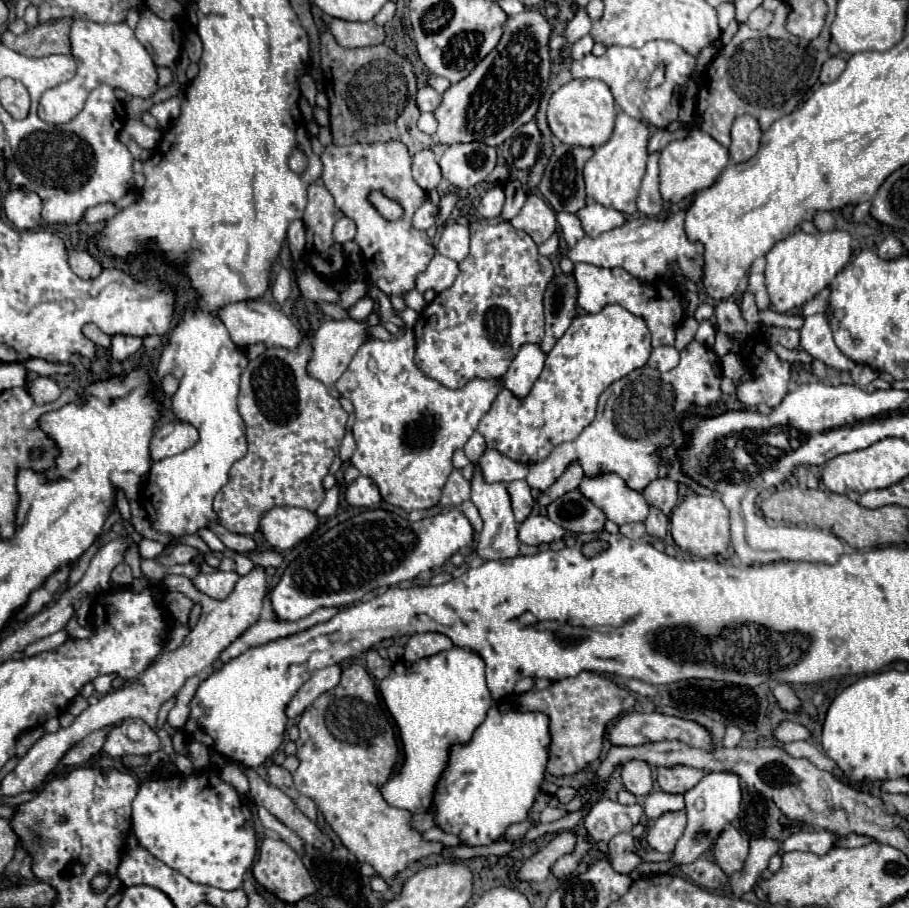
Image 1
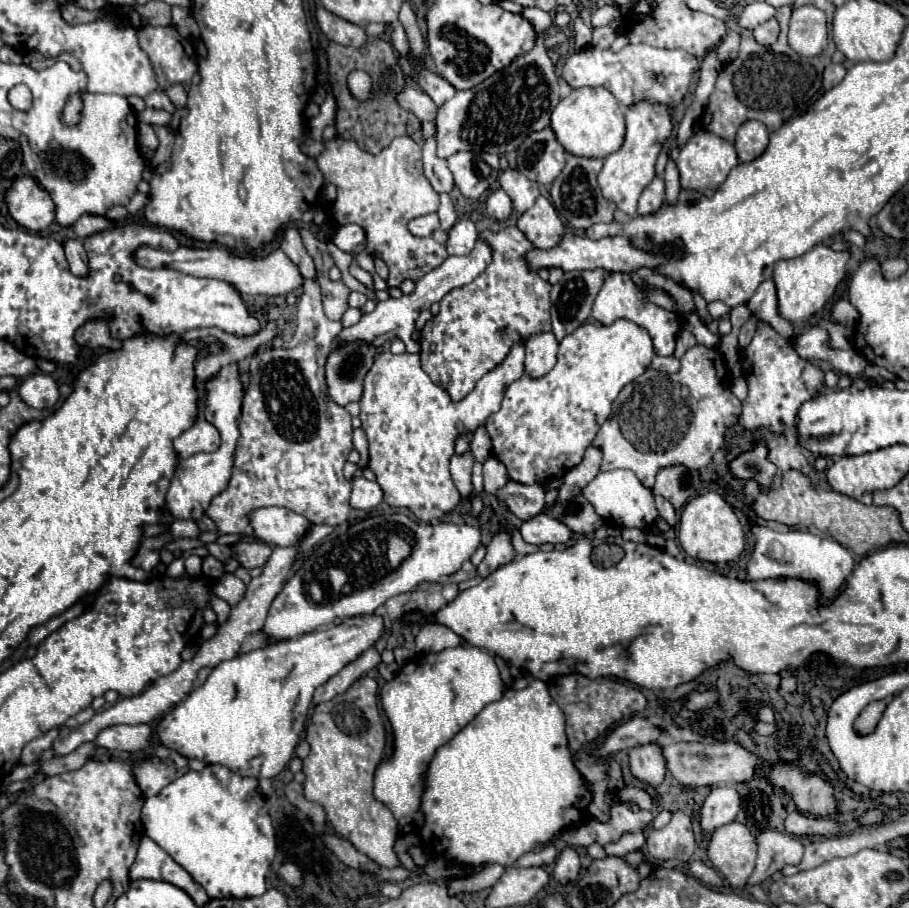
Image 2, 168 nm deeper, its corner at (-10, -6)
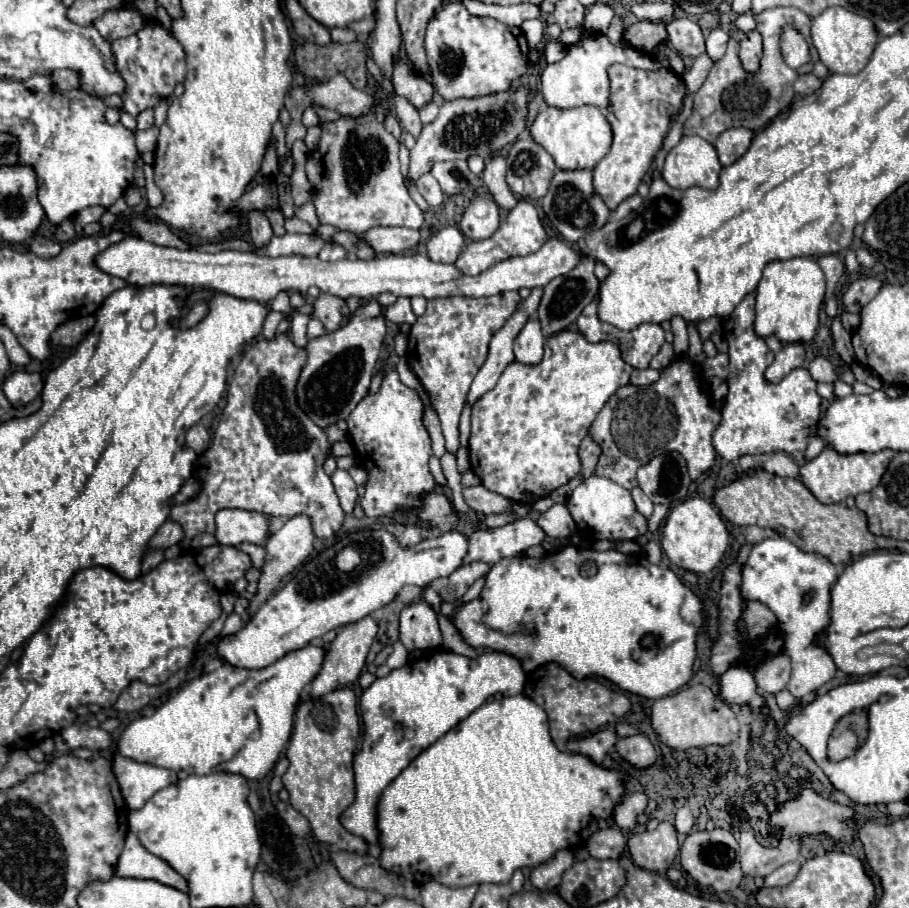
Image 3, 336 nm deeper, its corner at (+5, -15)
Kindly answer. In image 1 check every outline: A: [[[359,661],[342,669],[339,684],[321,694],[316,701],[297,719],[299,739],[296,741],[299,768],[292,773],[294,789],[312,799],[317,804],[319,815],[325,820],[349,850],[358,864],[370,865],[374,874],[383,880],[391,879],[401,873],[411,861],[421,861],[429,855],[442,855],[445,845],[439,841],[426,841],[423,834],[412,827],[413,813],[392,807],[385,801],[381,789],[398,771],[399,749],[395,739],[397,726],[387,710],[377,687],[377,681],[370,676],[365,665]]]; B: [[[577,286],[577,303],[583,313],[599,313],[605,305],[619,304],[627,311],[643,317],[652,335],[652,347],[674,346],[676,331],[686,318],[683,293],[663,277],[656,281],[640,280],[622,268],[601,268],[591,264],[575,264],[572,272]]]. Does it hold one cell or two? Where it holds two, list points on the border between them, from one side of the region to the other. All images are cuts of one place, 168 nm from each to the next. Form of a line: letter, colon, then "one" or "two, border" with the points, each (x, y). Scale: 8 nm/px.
A: one
B: one

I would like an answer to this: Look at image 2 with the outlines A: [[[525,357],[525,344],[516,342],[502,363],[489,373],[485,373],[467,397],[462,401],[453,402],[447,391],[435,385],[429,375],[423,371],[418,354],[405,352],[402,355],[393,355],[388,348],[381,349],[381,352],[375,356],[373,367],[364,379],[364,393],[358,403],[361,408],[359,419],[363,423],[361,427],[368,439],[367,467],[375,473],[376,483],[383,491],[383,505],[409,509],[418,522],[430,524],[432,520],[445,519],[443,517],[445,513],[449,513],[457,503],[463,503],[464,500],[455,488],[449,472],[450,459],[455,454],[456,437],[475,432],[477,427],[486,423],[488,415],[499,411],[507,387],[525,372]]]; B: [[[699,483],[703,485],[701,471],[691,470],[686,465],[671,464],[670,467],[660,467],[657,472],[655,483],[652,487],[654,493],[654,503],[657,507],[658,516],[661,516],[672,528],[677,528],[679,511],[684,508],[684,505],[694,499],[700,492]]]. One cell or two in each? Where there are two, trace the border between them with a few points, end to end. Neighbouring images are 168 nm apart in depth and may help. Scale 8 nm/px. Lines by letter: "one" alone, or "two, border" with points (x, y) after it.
A: one
B: two, border (654, 495), (660, 494), (666, 498), (677, 512)

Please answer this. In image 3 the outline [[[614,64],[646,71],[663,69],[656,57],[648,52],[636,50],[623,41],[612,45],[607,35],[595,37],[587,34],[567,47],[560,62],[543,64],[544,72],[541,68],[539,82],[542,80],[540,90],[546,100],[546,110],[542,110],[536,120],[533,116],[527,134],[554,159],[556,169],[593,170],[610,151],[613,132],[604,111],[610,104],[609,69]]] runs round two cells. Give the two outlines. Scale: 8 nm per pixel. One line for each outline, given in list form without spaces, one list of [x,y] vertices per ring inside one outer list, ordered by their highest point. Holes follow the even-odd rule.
[[[584,34],[583,38],[567,47],[566,55],[552,64],[544,63],[540,70],[539,82],[542,80],[542,94],[546,100],[546,106],[556,108],[574,108],[577,106],[592,105],[606,111],[610,104],[610,79],[609,69],[614,64],[622,64],[632,68],[646,71],[662,70],[663,66],[652,54],[643,50],[636,50],[630,44],[612,45],[607,35],[590,36]]]
[[[592,105],[574,108],[544,106],[544,108],[546,110],[542,110],[536,116],[536,120],[534,116],[530,120],[527,134],[554,159],[556,169],[593,170],[612,146],[613,132],[605,118],[606,112]]]

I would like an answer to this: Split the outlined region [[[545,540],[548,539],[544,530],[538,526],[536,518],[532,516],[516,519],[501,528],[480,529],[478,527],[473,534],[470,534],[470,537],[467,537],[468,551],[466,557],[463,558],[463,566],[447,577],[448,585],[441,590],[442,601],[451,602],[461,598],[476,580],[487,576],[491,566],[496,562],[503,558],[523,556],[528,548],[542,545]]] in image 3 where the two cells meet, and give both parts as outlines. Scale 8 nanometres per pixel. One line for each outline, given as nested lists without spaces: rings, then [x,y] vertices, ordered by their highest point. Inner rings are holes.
[[[532,516],[516,519],[501,528],[478,527],[467,537],[468,551],[463,565],[481,561],[493,566],[503,558],[523,556],[528,548],[542,545],[545,540],[548,539],[544,530]]]
[[[474,561],[460,566],[447,577],[448,585],[441,590],[442,601],[451,602],[461,598],[476,580],[486,577],[490,569],[489,564],[481,561]]]

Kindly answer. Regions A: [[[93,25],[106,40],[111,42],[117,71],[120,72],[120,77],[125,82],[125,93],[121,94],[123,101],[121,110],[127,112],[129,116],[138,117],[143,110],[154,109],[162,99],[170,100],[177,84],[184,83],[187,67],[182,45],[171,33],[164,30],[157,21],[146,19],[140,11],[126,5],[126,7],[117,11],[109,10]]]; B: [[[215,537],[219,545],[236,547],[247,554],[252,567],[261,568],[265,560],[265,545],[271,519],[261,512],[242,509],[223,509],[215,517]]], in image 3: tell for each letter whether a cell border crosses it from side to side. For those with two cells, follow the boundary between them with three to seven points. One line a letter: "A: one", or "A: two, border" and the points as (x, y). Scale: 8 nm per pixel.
A: two, border (148, 20), (134, 33), (116, 38), (111, 42)
B: two, border (234, 546), (242, 541), (248, 541), (264, 547)

